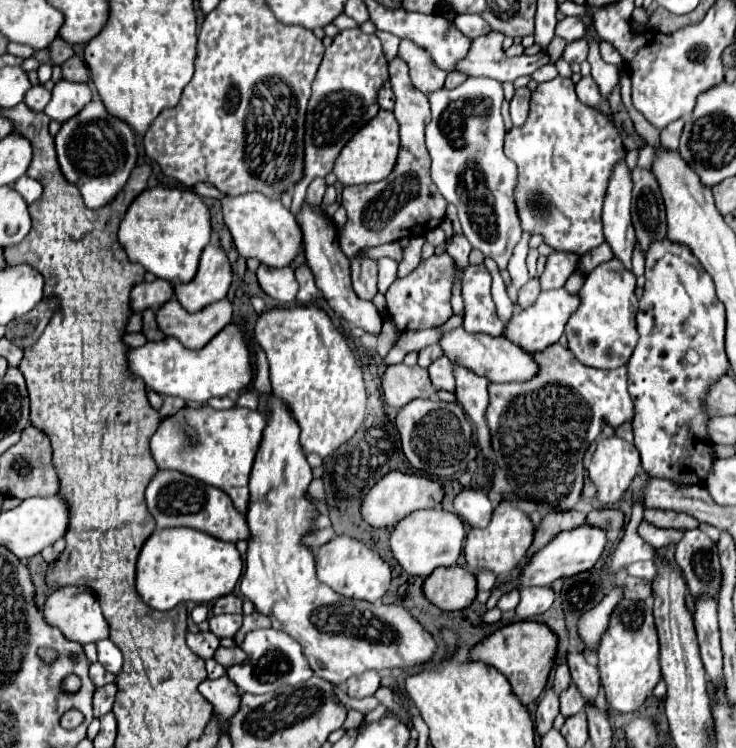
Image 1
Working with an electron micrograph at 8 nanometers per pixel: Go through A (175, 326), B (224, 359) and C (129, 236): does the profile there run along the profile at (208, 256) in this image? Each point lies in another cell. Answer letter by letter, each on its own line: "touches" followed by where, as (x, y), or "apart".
A: touches (199, 309)
B: apart
C: touches (197, 267)

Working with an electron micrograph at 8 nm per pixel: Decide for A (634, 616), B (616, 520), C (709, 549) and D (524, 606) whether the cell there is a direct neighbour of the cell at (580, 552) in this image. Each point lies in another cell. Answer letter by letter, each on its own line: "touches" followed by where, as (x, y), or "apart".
A: apart
B: touches (598, 527)
C: apart
D: touches (536, 585)

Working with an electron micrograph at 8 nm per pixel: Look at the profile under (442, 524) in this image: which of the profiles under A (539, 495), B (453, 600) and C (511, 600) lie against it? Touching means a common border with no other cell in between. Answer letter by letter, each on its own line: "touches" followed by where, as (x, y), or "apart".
A: apart
B: touches (440, 566)
C: apart

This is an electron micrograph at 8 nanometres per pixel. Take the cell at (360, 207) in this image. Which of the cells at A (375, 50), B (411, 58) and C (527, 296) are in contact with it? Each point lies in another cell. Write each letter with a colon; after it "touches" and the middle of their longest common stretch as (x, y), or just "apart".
A: touches (387, 71)
B: touches (410, 76)
C: apart

